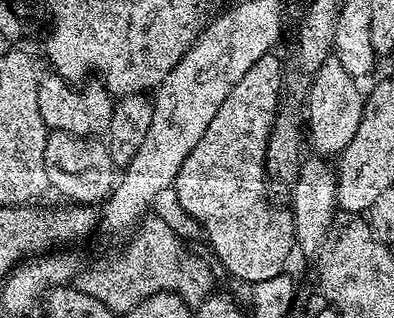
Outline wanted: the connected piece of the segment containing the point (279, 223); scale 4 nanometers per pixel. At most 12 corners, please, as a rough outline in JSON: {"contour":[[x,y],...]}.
{"contour":[[275,52],[238,79],[182,163],[176,201],[221,267],[285,272],[287,208],[264,209],[281,108]]}

